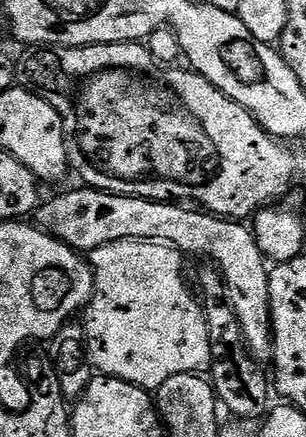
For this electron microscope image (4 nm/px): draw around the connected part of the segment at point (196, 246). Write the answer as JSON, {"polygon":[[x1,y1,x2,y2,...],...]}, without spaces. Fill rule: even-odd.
{"polygon":[[79,188,72,189,69,193,60,193,57,197,50,198,49,201,47,198,34,214,35,224,77,251,91,251,108,245,112,241,154,241,167,243,179,249,184,255,193,253,196,257,209,257,212,260,209,262,224,276,224,285,228,288,228,298,234,307,234,315,238,315,238,323,242,323,242,335,246,339,249,351,261,363,273,360,270,279,268,278,270,265,264,252,258,247,255,232,249,226,247,229,247,224,226,217,218,217,214,213,201,211,196,207,185,207,180,203,147,201,141,197,123,197,117,193,103,193,101,189]]}

